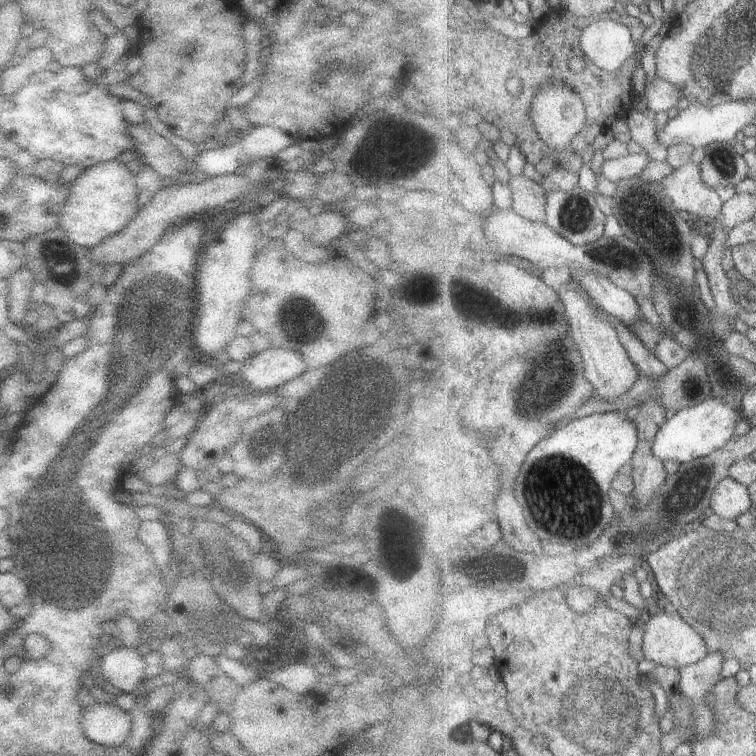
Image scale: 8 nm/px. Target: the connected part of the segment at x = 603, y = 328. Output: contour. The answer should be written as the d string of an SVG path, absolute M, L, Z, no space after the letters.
M566 284L559 290L566 304L567 317L571 335L576 339L580 352L585 360L585 373L588 380L596 385L598 396L606 400L617 399L625 395L643 377L635 360L620 338L618 327L603 319L591 300L579 290Z

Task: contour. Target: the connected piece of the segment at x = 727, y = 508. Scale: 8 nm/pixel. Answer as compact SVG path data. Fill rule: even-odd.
M728 476L714 491L712 512L716 512L721 518L735 520L748 510L753 510L755 502L748 485L739 483Z

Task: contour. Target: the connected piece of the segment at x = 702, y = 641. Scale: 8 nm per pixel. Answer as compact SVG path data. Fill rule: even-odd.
M657 606L644 631L643 652L645 658L653 660L657 666L664 665L682 670L688 665L698 663L710 653L707 640L682 615L674 616Z

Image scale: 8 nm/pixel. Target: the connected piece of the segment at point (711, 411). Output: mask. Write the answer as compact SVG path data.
M711 396L703 403L682 409L668 419L656 437L654 452L663 461L675 460L682 465L702 459L726 447L727 442L735 438L740 415L742 410L736 409L723 398Z

